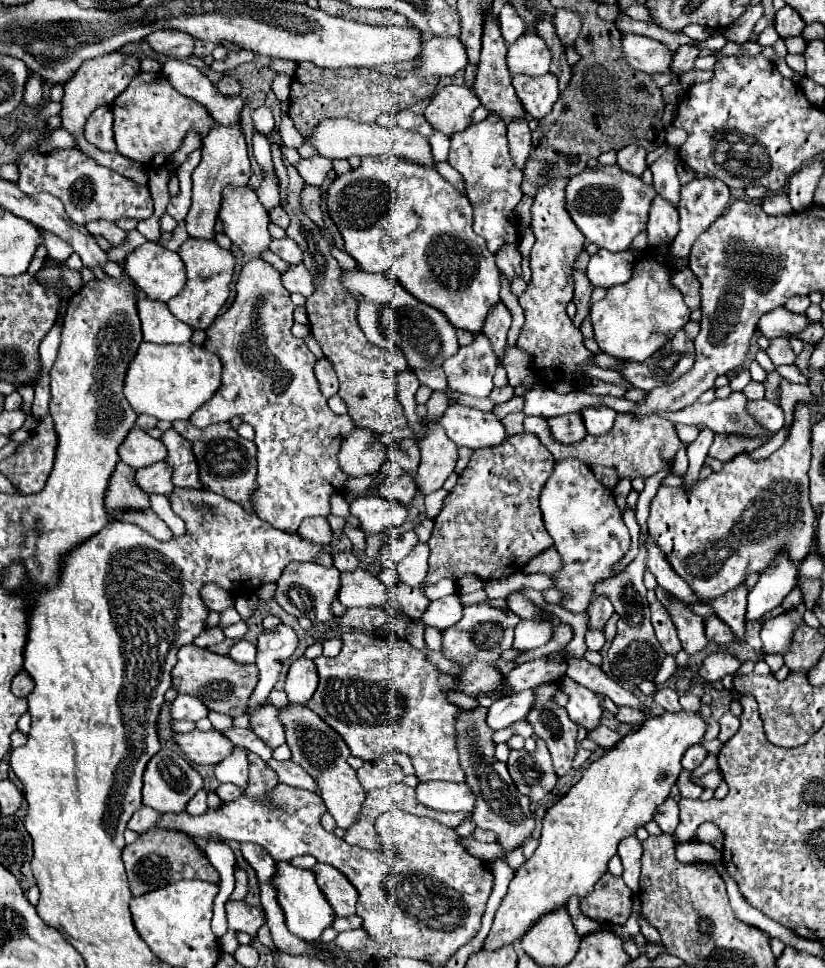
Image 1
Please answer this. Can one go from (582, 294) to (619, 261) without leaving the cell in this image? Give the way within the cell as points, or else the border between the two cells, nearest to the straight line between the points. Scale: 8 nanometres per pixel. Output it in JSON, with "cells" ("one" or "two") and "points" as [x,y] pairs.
{"cells":"two","points":[[590,256],[590,260],[588,261],[587,267],[584,269],[584,271],[587,275],[588,283],[591,283],[591,286],[594,289]]}

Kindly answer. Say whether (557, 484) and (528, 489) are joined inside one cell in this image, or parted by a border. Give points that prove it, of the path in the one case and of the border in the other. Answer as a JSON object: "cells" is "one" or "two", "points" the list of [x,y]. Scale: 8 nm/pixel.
{"cells":"two","points":[[554,460],[552,474],[548,477],[539,494],[539,508],[543,517],[543,524],[549,536],[553,539],[554,547]]}

